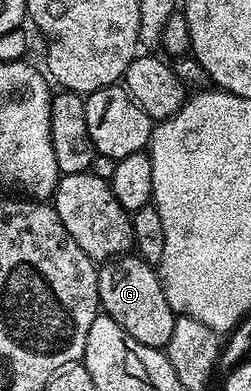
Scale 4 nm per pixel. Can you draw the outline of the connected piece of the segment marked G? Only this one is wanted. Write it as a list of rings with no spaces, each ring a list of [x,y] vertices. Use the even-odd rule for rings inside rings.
[[[132,252],[109,258],[98,270],[98,292],[101,311],[130,332],[138,344],[146,344],[155,350],[165,349],[178,315],[170,308],[159,273],[152,265]]]

